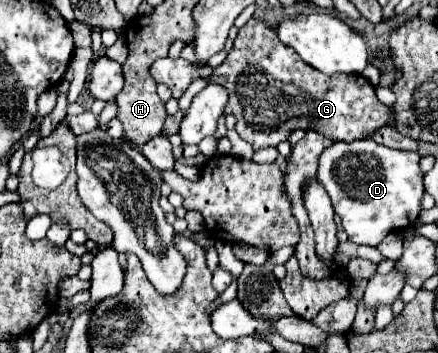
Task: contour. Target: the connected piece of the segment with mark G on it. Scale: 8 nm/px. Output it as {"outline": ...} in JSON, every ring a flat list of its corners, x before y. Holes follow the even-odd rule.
{"outline":[[255,18,239,30,235,46,221,66,197,68,183,58,163,58,153,62,151,74,157,82,171,88,173,98,181,98,189,84,197,78,223,86,229,92,229,102,223,114,233,114,237,118,235,130,253,146,253,150,277,146,297,128,317,130,335,142,353,142,367,138,377,128,385,126,389,118,389,108,377,100,375,88,361,74,321,74,313,66,305,64,293,48,279,42,275,26],[271,78,283,84,295,84,297,88,269,88]]}

